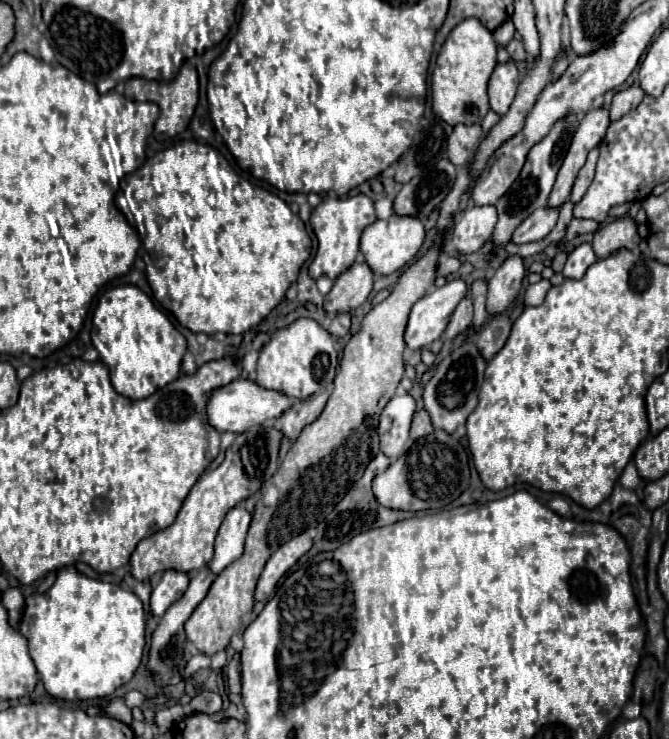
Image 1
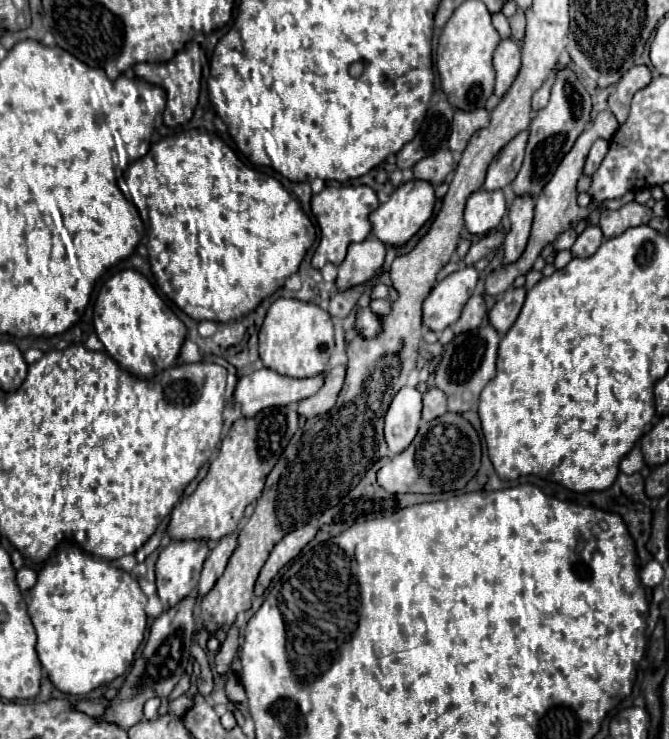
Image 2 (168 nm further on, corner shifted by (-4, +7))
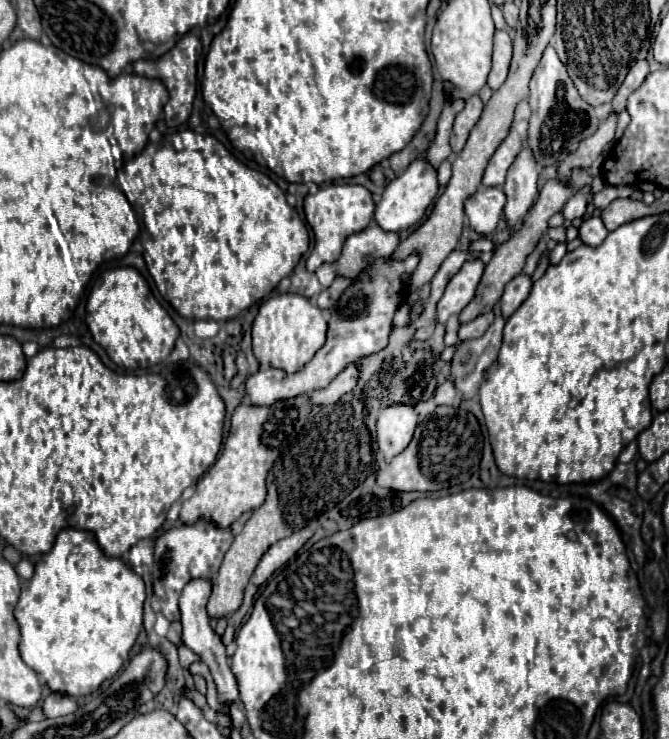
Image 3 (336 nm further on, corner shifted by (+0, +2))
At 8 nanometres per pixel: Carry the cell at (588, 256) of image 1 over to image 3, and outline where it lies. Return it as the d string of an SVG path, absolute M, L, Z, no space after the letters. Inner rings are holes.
M599 216L587 218L587 220L581 224L581 228L579 228L579 238L581 238L581 242L587 244L587 246L591 246L591 248L599 246L599 244L607 238L607 234L609 234L609 232L605 230L605 226L603 226L603 222L601 222Z

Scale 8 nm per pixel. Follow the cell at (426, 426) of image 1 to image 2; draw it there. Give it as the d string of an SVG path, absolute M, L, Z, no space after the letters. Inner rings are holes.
M431 387L423 395L423 419L433 421L435 417L441 417L447 411L447 397L441 389Z

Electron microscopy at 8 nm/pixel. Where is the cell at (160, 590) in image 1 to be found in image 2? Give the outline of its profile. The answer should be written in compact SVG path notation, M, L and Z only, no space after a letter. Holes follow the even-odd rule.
M205 539L171 541L157 561L157 593L163 609L175 607L197 587L197 573L209 553Z

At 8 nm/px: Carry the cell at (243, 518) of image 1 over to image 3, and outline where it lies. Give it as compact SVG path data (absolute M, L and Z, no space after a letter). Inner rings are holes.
M195 578L181 592L179 608L181 608L181 624L183 624L183 644L187 648L191 648L195 654L199 654L201 662L205 662L209 666L209 670L211 670L211 674L215 678L215 684L217 684L219 702L231 704L231 702L239 700L239 688L237 688L237 678L231 672L231 666L229 666L221 636L217 636L213 632L213 628L209 626L209 616L207 616L207 610L205 610L209 594L211 594L211 580L207 580L207 578Z

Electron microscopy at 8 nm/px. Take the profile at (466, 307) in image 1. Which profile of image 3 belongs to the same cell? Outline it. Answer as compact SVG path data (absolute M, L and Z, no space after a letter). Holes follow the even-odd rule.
M493 312L481 314L471 322L465 322L459 326L459 340L471 340L471 338L479 338L481 334L485 334L485 330L489 328L489 324L493 322Z

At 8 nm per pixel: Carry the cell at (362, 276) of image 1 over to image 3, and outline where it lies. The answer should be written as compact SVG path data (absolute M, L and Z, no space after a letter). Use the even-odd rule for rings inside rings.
M371 224L347 238L337 260L337 276L357 280L377 258L389 258L397 244L397 232L385 232L377 224Z

